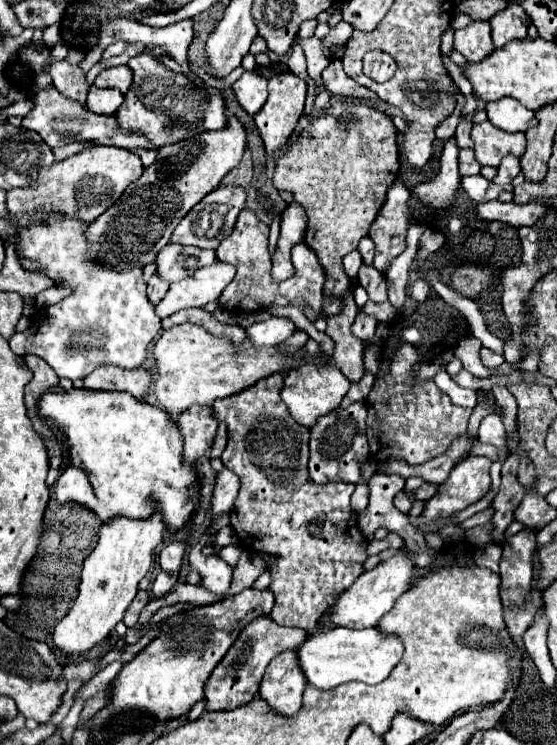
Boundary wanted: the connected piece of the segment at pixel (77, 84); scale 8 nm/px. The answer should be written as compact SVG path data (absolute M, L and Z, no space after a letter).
M55 61L49 67L49 75L53 77L53 85L61 95L85 105L85 97L91 85L87 83L87 77L79 69L79 65L71 65L67 61Z

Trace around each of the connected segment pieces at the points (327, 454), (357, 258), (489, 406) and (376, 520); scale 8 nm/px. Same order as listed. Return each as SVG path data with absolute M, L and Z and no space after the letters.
M353 403L349 407L339 407L327 415L321 415L311 427L311 457L309 457L309 479L313 483L345 481L357 483L361 477L361 463L367 461L367 437L365 437L367 405Z
M351 251L351 253L349 253L345 259L343 259L345 273L347 273L349 277L357 277L357 271L359 271L361 263L363 263L363 259L361 259L361 253L359 253L359 251Z
M477 389L477 405L473 407L473 413L471 413L471 421L469 421L469 431L477 431L479 429L479 423L483 421L483 417L495 413L495 415L501 415L501 407L497 405L497 401L487 401L485 397L485 389Z
M375 473L371 479L369 479L369 489L371 489L371 499L369 499L369 507L363 511L361 519L359 519L359 531L363 533L363 537L367 541L373 539L373 533L379 529L379 527L385 527L389 531L395 531L399 533L403 539L405 539L405 547L407 549L415 549L417 551L417 567L429 567L433 563L433 559L437 557L437 551L433 549L425 549L425 541L423 541L423 535L419 531L415 531L415 527L407 521L407 515L397 511L395 505L393 505L393 497L405 487L405 479L399 477L399 475L379 475Z

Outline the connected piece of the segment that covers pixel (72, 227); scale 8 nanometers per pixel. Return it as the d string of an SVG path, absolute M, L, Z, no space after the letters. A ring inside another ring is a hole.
M51 217L47 223L35 223L29 229L17 229L19 237L21 237L21 243L19 243L19 249L23 249L21 253L27 259L31 257L33 261L43 263L47 269L47 277L51 277L51 279L61 277L63 281L57 285L73 287L75 291L69 297L65 297L63 301L59 301L57 305L46 307L44 309L46 314L36 313L33 315L31 325L21 333L21 345L15 345L15 335L11 335L9 347L19 357L37 355L59 377L67 377L71 381L87 377L87 373L91 373L99 365L117 365L123 369L141 367L147 359L149 345L159 337L159 331L161 331L161 319L155 315L155 307L147 299L147 293L145 293L147 285L141 279L141 269L127 269L127 271L119 273L115 269L107 269L107 267L87 259L87 241L83 237L85 229L87 229L87 223L81 223L81 221L69 219L69 217ZM93 329L105 331L105 349L77 349L77 353L71 355L73 337L79 339L85 331L93 331Z

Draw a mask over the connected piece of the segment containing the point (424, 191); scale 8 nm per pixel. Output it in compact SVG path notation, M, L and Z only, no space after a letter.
M451 137L445 143L443 155L441 155L439 175L429 183L417 185L413 189L413 197L417 197L419 201L423 201L425 205L431 205L435 209L451 205L453 199L455 199L455 193L457 193L459 181L461 181L461 175L459 175L459 169L457 169L457 153L459 153L457 143Z

